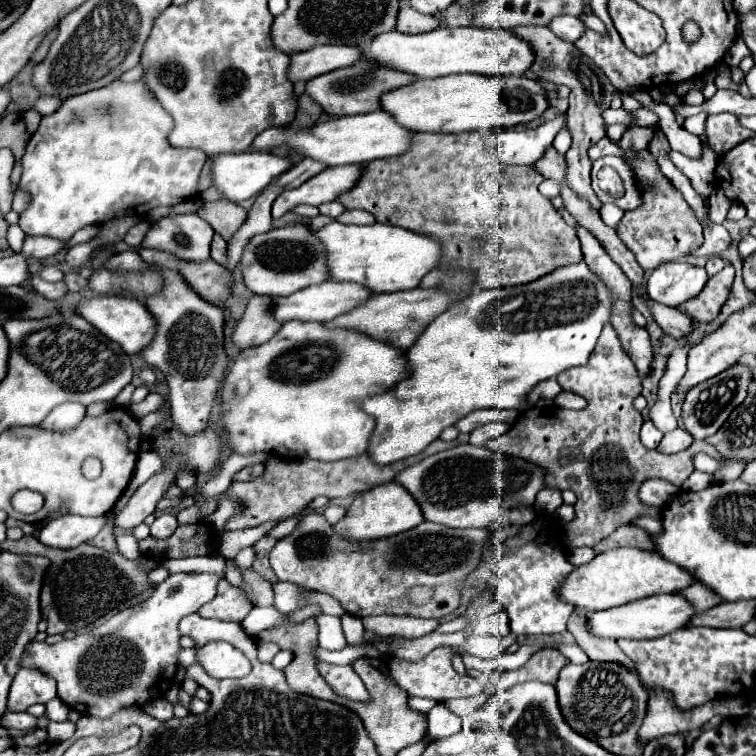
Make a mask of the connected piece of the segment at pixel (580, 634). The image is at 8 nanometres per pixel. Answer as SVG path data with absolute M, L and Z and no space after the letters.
M574 609L570 621L568 621L568 631L576 637L578 645L588 653L588 657L592 661L608 661L608 663L618 663L624 665L628 671L636 671L636 665L622 653L622 649L618 647L616 641L608 641L608 639L596 639L592 637L586 629L584 629L584 611L582 609Z

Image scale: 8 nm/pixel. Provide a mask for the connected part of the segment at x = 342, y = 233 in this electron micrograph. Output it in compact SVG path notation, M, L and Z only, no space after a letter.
M332 221L318 229L316 239L326 249L326 267L334 281L354 281L370 293L396 293L416 289L426 273L430 273L440 259L440 245L432 237L412 233L402 227L374 223L370 227L344 225Z

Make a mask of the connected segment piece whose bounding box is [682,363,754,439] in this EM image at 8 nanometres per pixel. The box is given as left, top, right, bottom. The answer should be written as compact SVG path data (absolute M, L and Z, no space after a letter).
M734 363L732 367L718 373L716 377L696 385L696 389L690 389L684 399L684 405L682 405L682 421L684 421L686 431L694 439L706 439L712 433L716 433L720 429L720 425L728 419L728 415L748 397L748 385L752 381L754 381L752 369L748 365Z

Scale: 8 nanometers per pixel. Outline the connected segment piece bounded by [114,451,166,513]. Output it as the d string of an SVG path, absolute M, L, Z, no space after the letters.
M148 451L146 455L142 455L142 457L138 457L138 463L136 463L136 469L134 469L134 477L132 477L132 481L130 481L130 485L128 485L128 489L126 489L126 493L120 497L120 501L116 503L116 513L128 503L128 497L144 483L144 481L148 481L152 475L156 475L156 473L160 473L160 471L164 471L166 469L166 465L164 465L164 459L158 455L158 453L154 453L154 451Z

